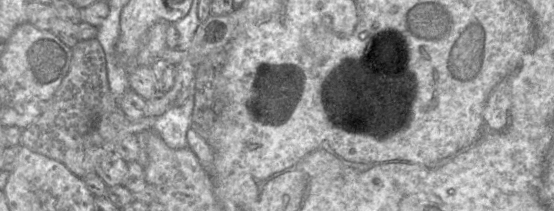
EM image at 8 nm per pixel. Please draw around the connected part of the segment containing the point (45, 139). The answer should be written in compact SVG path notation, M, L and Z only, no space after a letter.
M95 37L78 41L72 47L71 63L67 74L37 120L22 129L20 144L35 153L64 164L73 174L79 178L84 178L95 171L95 166L103 155L115 150L116 143L122 137L127 134L137 135L145 130L150 130L156 118L143 116L132 120L123 113L110 91L106 54Z

